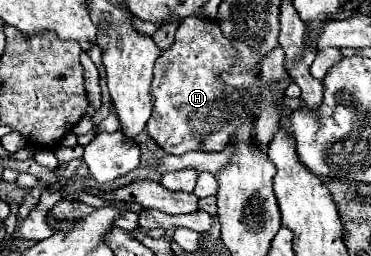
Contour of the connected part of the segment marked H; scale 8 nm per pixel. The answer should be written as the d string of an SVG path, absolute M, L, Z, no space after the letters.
M186 17L174 37L174 43L170 49L166 49L154 65L154 111L148 119L148 135L170 155L184 155L188 151L222 151L230 137L240 129L244 123L254 123L256 115L260 115L260 101L264 91L264 81L260 79L260 69L256 71L256 81L252 87L230 87L224 81L220 81L220 75L236 63L236 49L232 43L222 35L220 25L214 19L198 19L198 17Z

